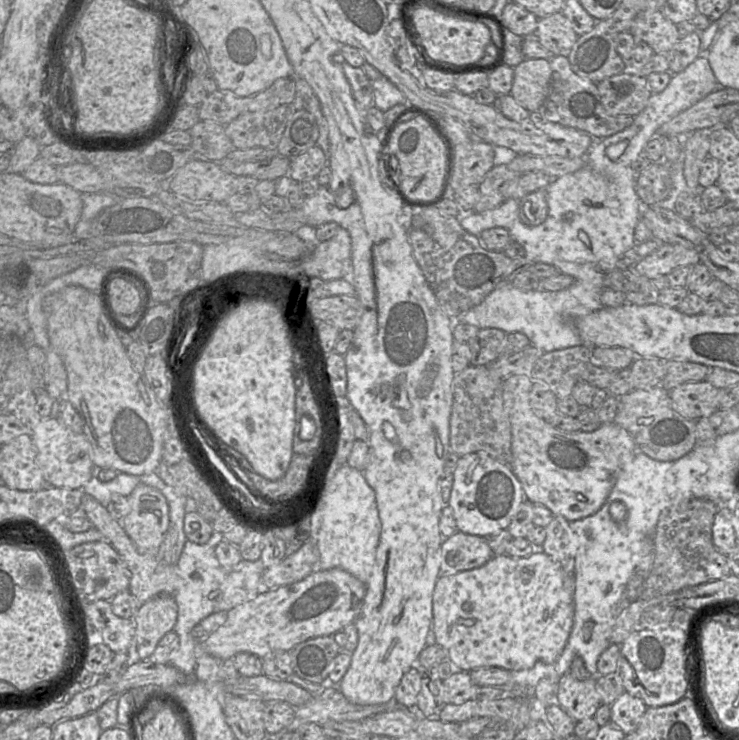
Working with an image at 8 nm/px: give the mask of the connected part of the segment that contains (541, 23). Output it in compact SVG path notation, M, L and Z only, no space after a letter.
M562 12L539 19L534 36L554 56L568 56L579 37Z

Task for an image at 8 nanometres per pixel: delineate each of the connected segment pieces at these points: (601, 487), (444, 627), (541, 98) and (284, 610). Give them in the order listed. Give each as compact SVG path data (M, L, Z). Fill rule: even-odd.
M527 373L514 374L503 379L503 400L511 423L510 468L518 478L525 497L533 504L548 508L553 516L562 516L569 522L596 513L606 501L621 470L632 461L637 447L630 434L615 423L600 425L593 432L564 432L536 415L530 404L533 380Z
M535 549L530 555L525 557L512 557L506 553L493 555L490 560L478 568L461 571L453 575L440 575L437 579L432 600L432 631L435 635L436 644L443 646L448 651L448 661L456 670L466 672L476 668L491 666L514 671L532 668L538 662L554 664L562 654L574 624L574 592L574 576L567 575L561 566L541 549Z
M543 58L524 59L514 69L510 94L529 112L538 111L549 94L550 62Z
M341 568L316 569L294 584L274 589L263 589L254 599L227 612L225 622L203 640L202 649L219 660L232 659L241 652L252 653L259 658L275 651L290 651L297 644L310 638L333 635L356 620L366 593L366 585Z

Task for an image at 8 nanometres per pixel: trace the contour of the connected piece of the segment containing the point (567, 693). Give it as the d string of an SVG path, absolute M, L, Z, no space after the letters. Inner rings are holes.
M570 673L558 680L556 702L576 722L585 718L593 718L602 704L596 689L595 677L578 680Z

